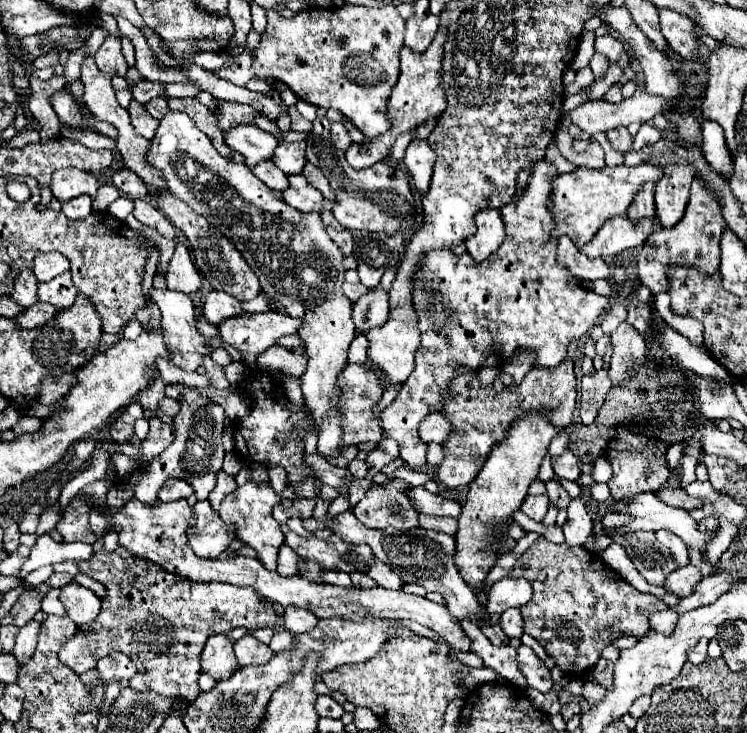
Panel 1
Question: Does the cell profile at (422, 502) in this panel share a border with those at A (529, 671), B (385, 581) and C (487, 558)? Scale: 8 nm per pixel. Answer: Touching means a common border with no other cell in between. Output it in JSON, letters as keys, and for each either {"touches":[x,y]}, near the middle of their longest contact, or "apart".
{"A":"apart","B":"apart","C":{"touches":[461,510]}}

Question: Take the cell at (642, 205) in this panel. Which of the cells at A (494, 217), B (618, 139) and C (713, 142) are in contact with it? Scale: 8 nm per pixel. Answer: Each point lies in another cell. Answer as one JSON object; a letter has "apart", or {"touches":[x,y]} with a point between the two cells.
{"A":"apart","B":"apart","C":"apart"}

